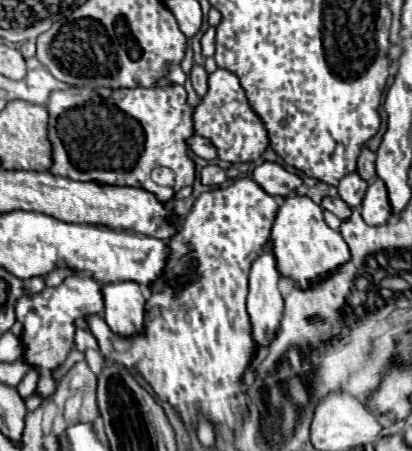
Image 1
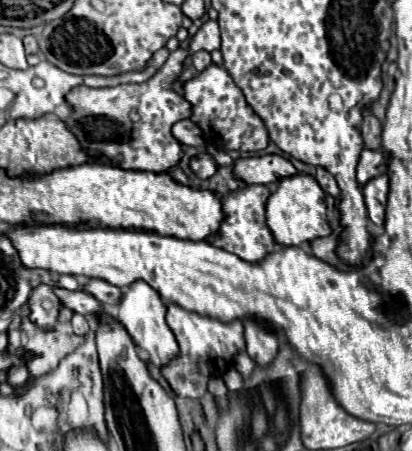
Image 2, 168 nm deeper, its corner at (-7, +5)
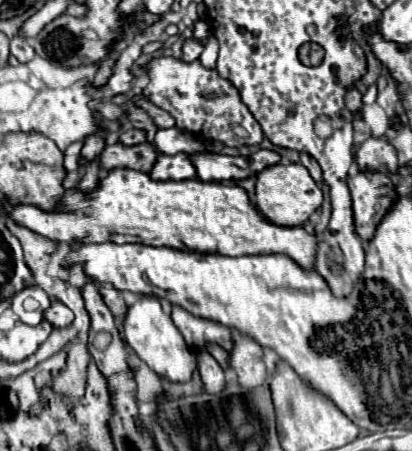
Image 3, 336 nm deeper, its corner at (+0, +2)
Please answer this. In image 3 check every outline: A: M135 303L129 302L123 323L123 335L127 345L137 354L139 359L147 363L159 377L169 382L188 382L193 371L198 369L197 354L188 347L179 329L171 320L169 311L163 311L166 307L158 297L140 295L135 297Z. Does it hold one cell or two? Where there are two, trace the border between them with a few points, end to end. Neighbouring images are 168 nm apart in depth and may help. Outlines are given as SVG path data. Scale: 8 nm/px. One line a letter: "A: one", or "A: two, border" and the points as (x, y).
A: one

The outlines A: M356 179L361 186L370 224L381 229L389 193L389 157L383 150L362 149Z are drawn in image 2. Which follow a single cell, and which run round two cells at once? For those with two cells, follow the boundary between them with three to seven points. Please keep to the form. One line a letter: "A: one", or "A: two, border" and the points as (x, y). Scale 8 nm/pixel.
A: two, border (388, 175), (384, 173), (371, 177), (361, 186)

